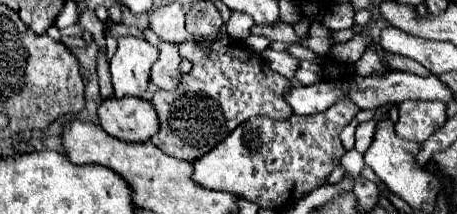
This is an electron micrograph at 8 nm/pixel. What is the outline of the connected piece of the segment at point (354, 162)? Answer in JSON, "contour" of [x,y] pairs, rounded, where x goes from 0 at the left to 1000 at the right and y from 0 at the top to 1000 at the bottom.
{"contour":[[[768,696],[768,706],[759,706],[759,715],[737,752],[737,780],[751,780],[751,790],[755,790],[755,827],[777,836],[777,827],[790,818],[790,790],[799,780],[794,724],[781,715],[777,696]]]}

